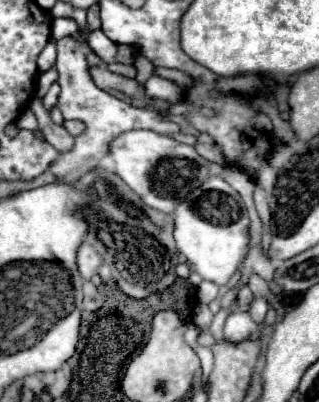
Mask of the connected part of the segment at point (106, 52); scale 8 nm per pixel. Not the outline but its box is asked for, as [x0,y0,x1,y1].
[87,30,117,64]

